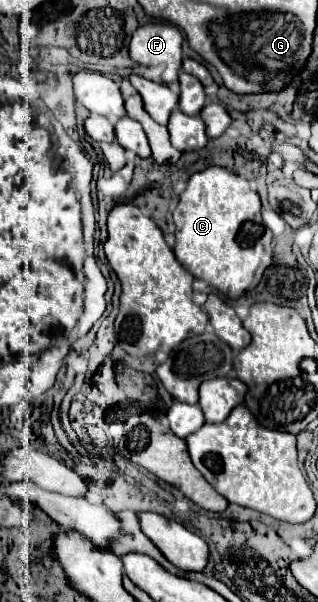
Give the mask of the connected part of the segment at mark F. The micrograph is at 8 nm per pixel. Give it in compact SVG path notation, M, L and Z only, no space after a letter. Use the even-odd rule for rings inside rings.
M148 23L134 31L130 57L138 65L162 67L166 83L176 81L182 69L182 33L170 23Z

